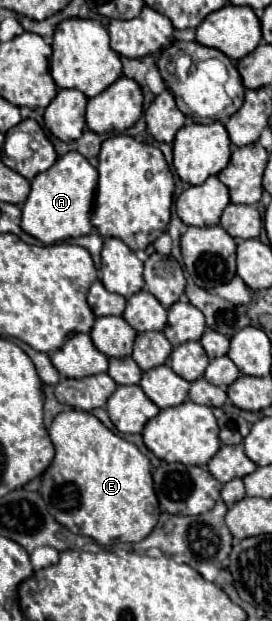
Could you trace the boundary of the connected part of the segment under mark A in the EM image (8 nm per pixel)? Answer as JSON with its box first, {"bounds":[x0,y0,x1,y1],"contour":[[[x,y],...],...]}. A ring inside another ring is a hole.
{"bounds":[22,152,98,244],"contour":[[[68,152],[60,156],[52,168],[40,172],[32,180],[30,196],[22,208],[22,230],[44,244],[54,244],[90,234],[90,210],[96,194],[96,184],[98,170],[90,166],[90,162],[82,154]]]}

